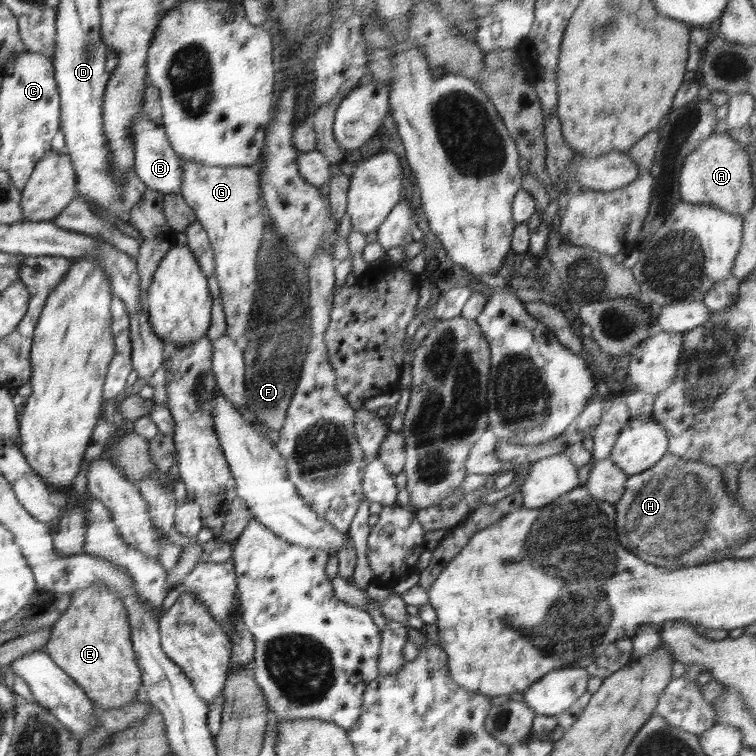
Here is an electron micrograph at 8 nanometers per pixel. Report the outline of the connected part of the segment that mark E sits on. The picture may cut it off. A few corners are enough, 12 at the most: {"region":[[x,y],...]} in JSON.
{"region":[[74,590],[42,649],[96,706],[143,695],[128,612]]}

